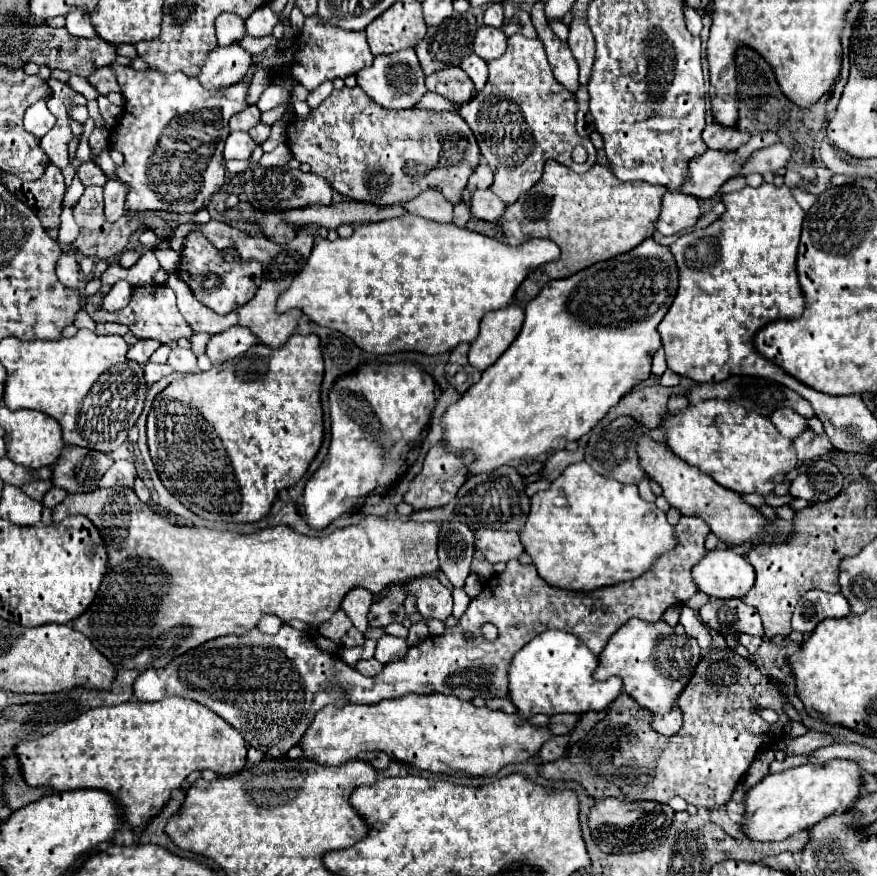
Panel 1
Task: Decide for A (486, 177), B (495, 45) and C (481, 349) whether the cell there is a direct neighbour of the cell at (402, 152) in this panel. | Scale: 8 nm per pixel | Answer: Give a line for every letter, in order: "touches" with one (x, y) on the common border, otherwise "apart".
A: touches (471, 173)
B: apart
C: apart

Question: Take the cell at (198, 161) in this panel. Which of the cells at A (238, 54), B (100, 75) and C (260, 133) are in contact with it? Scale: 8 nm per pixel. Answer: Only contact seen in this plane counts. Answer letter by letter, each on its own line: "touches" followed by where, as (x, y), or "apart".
A: touches (215, 88)
B: touches (116, 78)
C: apart

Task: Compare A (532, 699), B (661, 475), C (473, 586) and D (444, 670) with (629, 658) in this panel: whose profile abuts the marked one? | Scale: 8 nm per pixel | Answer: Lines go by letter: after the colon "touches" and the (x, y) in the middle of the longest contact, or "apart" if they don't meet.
A: touches (608, 677)
B: apart
C: apart
D: touches (623, 624)

